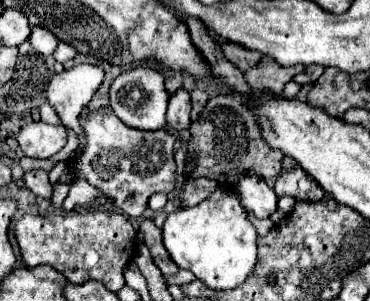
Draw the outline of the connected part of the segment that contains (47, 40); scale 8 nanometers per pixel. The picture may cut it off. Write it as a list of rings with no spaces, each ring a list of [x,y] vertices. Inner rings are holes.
[[[32,28],[32,34],[30,34],[30,44],[44,56],[52,54],[56,50],[56,36],[52,32],[48,32],[46,28]]]

